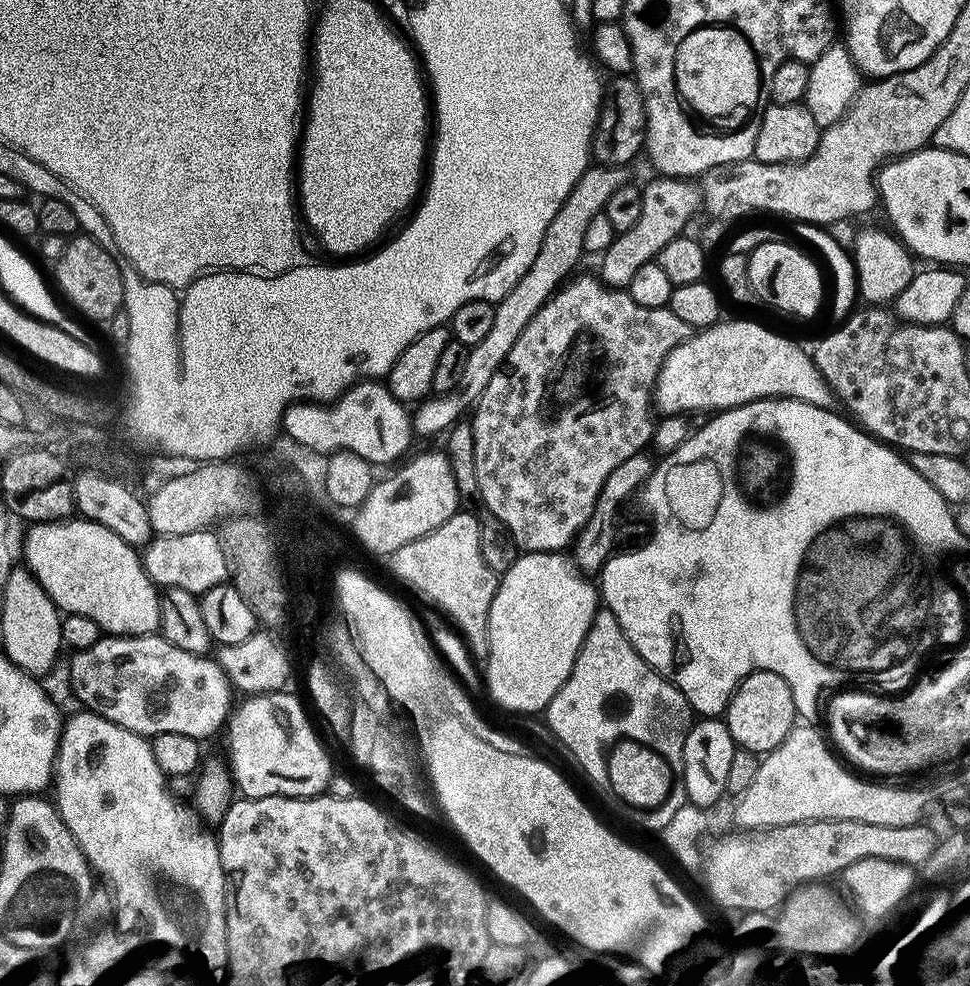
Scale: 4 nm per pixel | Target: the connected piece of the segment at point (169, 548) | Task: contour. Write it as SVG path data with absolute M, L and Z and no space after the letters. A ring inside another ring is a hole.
M212 530L173 536L157 535L143 549L142 559L146 574L161 589L181 588L184 592L203 594L225 583L230 576L228 553L220 543L220 537Z

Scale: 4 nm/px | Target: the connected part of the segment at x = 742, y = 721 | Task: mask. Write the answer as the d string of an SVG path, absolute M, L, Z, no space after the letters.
M751 672L736 686L726 709L726 723L737 746L757 754L773 752L798 724L794 694L786 678L773 672Z

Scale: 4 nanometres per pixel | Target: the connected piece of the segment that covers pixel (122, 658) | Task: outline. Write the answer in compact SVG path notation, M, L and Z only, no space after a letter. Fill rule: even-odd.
M153 634L151 636L109 636L101 635L98 642L94 642L94 646L90 646L86 650L75 653L71 657L73 660L68 664L68 680L72 683L72 692L81 700L83 707L89 712L95 712L97 716L106 718L110 722L120 724L126 730L130 730L134 734L145 738L151 738L158 734L190 734L190 738L204 742L207 736L212 736L216 731L221 731L225 725L230 713L233 711L232 695L234 689L231 681L228 680L226 674L220 669L215 659L207 660L204 656L195 656L192 650L188 648L179 648L177 644L171 644L163 634Z

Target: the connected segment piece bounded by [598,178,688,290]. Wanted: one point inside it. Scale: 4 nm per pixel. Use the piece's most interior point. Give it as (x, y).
(641, 244)

